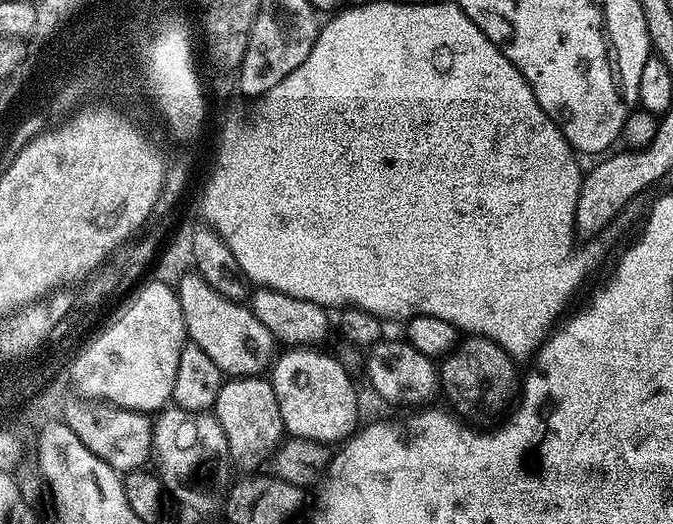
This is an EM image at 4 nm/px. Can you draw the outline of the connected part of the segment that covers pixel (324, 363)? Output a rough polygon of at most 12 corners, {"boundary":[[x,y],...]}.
{"boundary":[[332,354],[271,365],[285,433],[332,446],[357,431],[356,385]]}

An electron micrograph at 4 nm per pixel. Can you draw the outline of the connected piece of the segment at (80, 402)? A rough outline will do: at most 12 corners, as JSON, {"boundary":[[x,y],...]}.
{"boundary":[[87,398],[64,422],[119,472],[151,457],[145,413]]}

